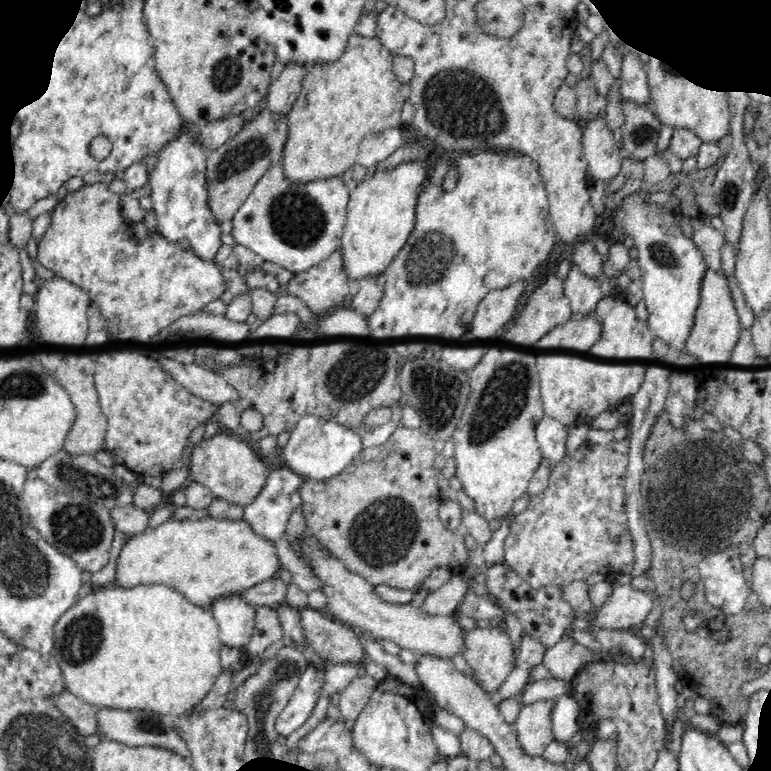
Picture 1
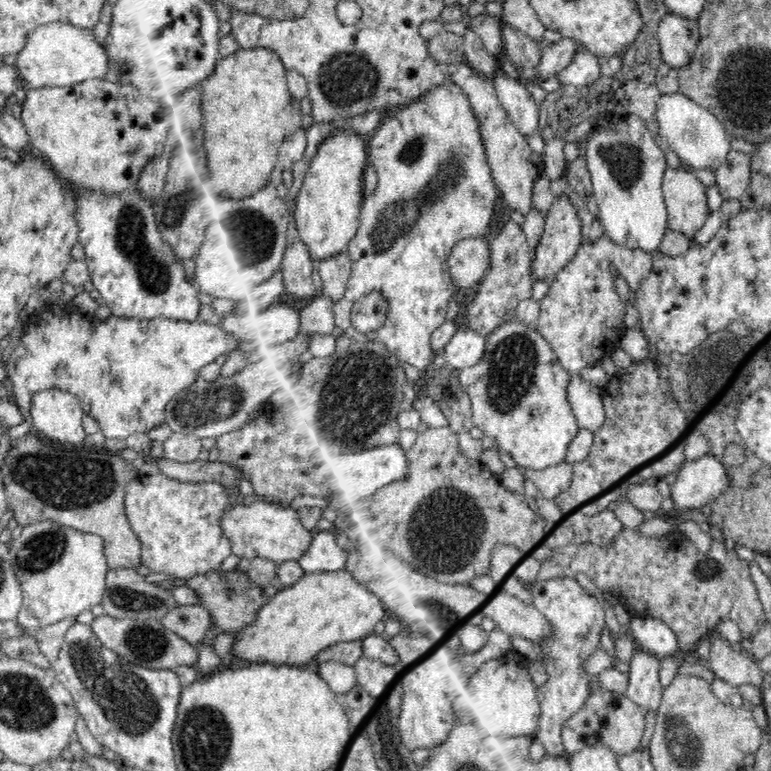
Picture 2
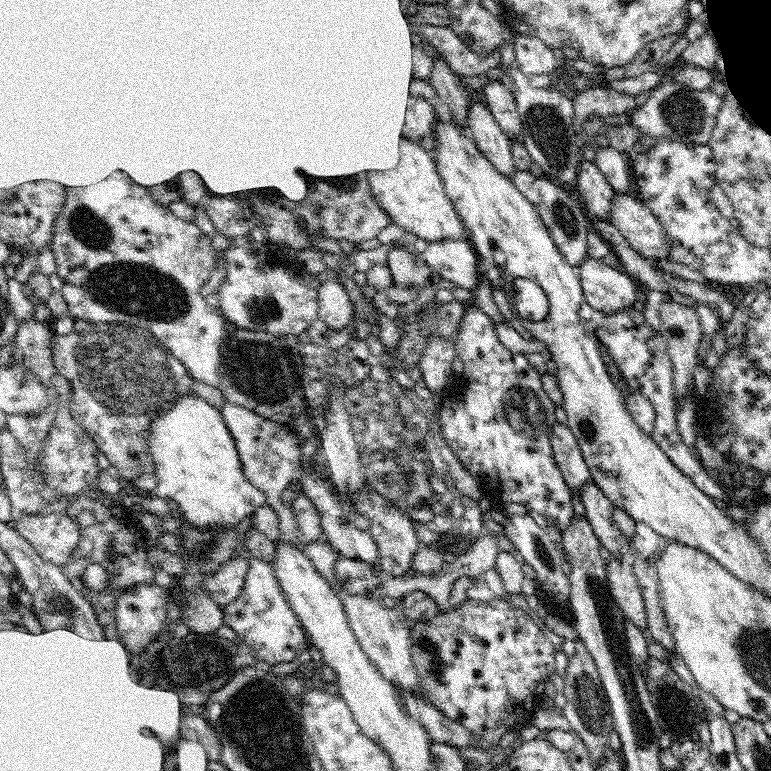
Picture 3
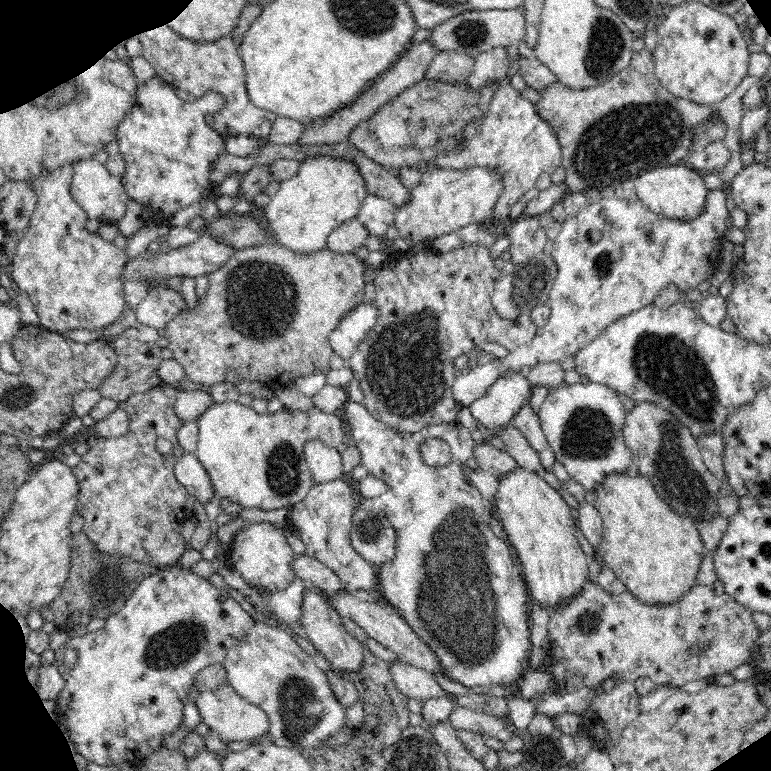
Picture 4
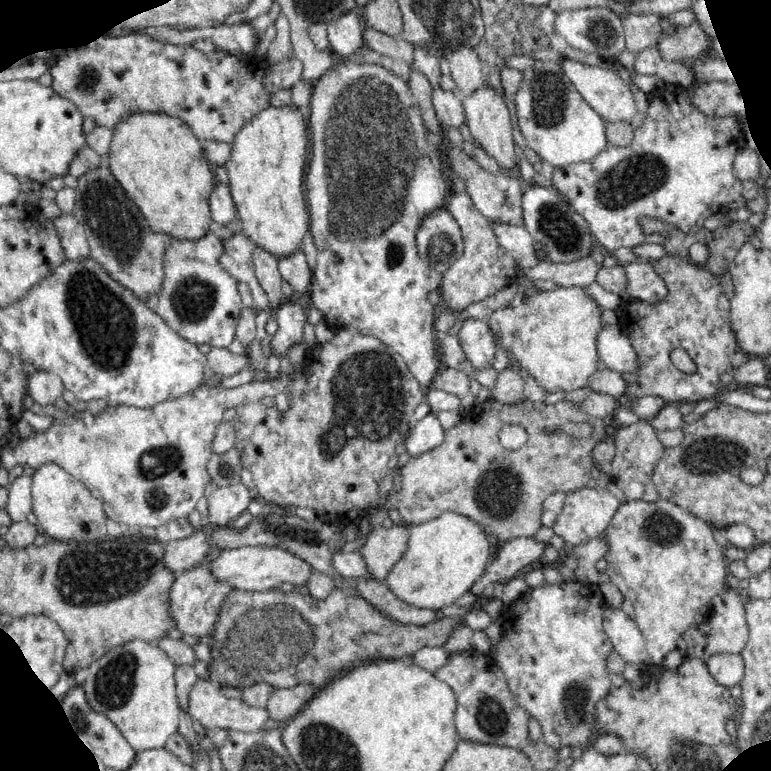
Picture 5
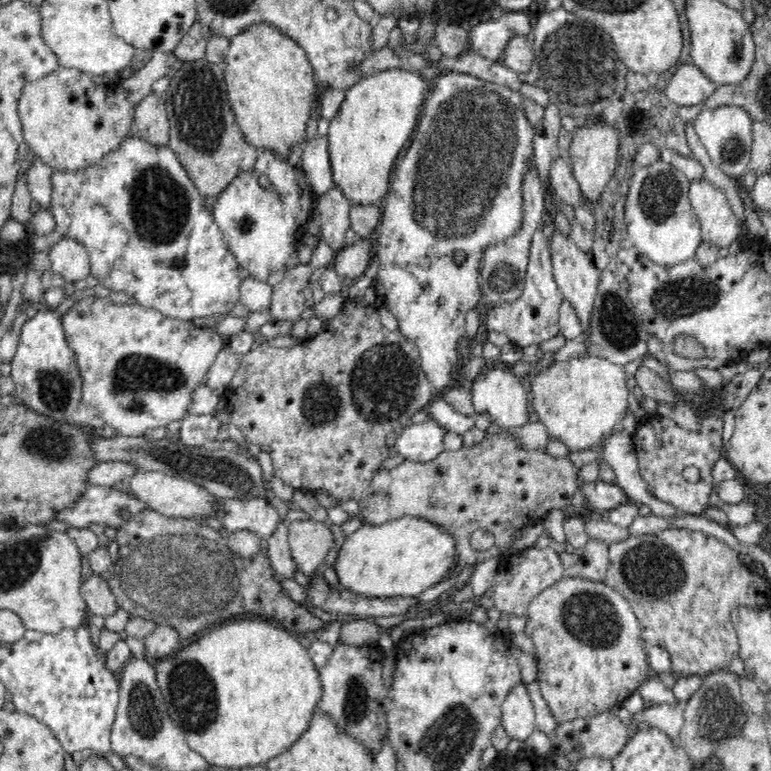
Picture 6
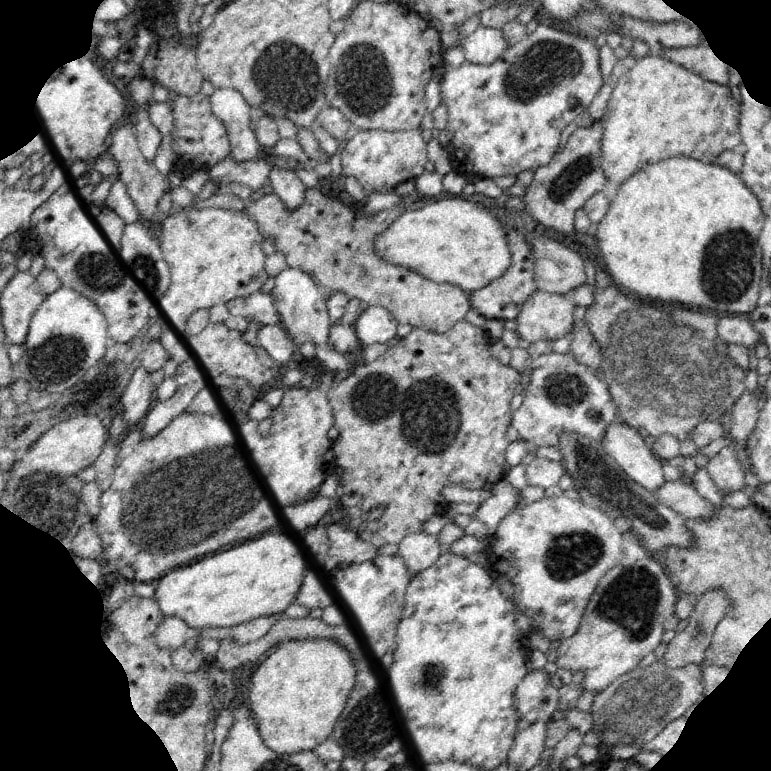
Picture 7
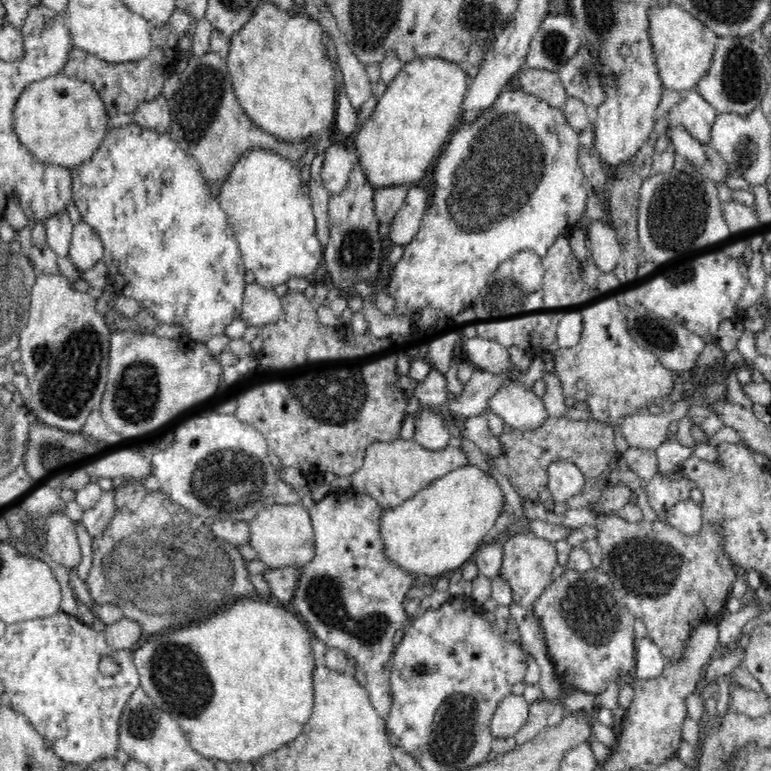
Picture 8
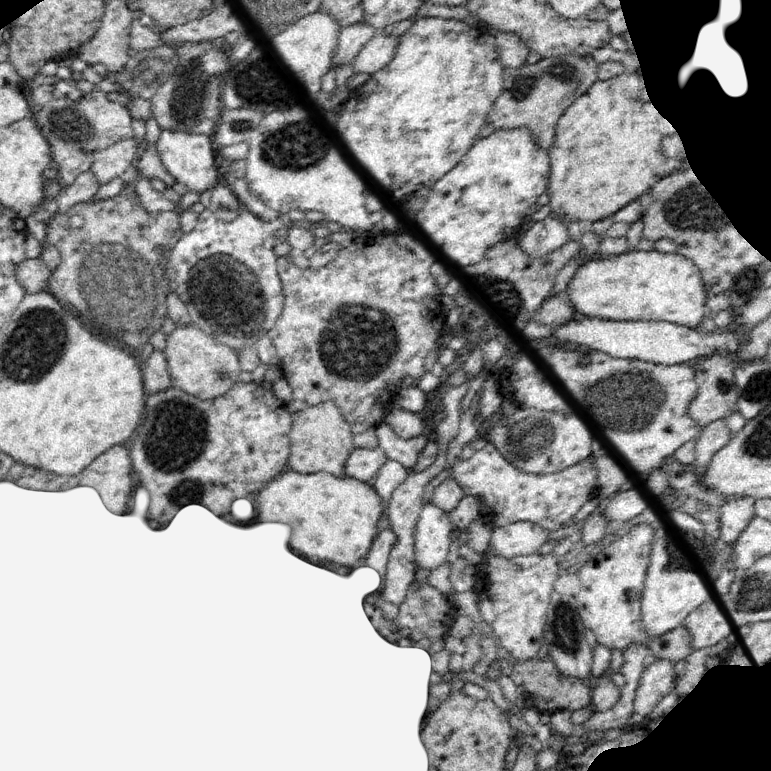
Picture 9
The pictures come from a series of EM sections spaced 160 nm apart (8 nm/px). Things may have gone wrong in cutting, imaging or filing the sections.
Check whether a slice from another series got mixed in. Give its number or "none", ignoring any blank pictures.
3

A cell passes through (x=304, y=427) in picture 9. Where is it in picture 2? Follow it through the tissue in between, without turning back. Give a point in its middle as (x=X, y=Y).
(x=443, y=519)

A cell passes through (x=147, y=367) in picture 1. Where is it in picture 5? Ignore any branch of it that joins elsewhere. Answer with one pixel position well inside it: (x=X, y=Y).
(x=198, y=596)

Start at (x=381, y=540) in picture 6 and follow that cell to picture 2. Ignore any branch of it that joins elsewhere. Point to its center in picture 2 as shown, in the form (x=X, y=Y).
(x=299, y=622)

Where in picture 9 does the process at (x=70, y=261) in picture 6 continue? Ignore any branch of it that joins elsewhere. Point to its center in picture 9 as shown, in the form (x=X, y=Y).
(x=374, y=56)

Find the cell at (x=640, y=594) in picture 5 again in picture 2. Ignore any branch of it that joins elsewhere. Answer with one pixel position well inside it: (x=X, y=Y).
(x=577, y=618)

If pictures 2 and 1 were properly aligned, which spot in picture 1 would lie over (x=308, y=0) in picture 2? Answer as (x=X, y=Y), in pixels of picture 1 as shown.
(x=451, y=8)

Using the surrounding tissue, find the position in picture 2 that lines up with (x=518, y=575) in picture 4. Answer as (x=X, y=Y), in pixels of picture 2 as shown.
(x=386, y=153)

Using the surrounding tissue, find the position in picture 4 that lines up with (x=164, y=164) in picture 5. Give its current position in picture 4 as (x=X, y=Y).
(x=646, y=560)

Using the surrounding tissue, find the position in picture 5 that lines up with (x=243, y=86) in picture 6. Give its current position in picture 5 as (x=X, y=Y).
(x=138, y=166)

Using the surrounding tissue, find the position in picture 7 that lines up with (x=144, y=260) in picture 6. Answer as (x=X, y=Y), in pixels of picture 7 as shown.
(x=485, y=646)

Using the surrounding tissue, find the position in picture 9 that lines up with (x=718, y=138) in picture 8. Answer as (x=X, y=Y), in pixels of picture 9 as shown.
(x=759, y=556)

